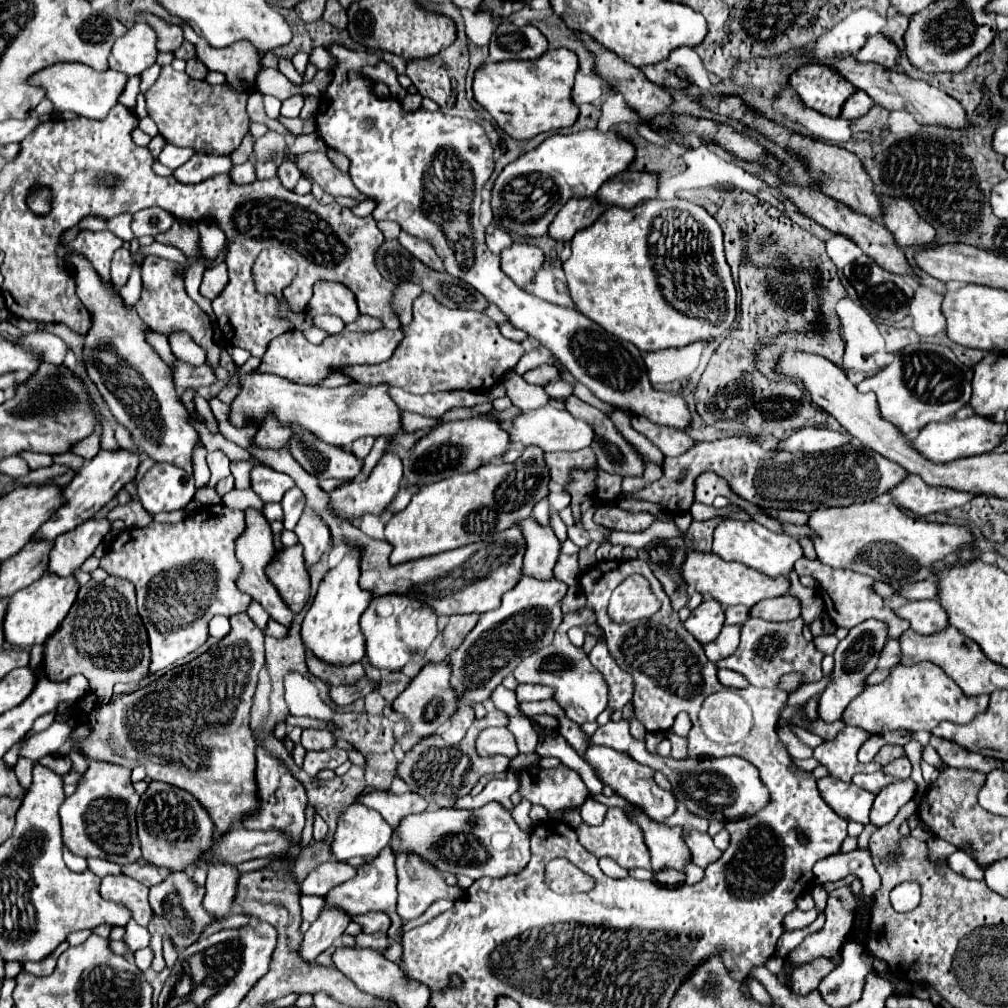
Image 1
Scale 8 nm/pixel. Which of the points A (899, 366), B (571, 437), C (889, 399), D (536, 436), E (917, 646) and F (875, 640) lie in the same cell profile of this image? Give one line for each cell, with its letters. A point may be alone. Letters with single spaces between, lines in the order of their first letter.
A C
B D
E
F

